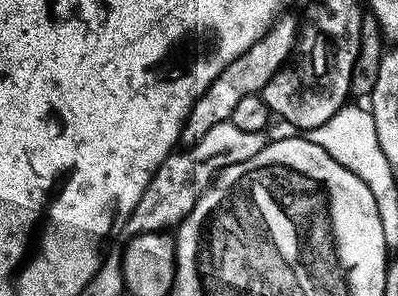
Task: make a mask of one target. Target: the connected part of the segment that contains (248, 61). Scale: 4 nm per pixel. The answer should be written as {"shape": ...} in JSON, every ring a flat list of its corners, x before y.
{"shape":[[279,16,265,35,256,39,256,43,252,43,252,47,248,47,248,51,244,51,244,55,232,59,232,63,228,63,228,67,224,67,224,71,220,71,220,75,216,75,216,79,212,79,212,83,206,88,204,95,196,98,182,128,180,141,183,146,189,147,200,143,200,139,204,139,204,135,208,135,209,129,216,127,216,123,229,121,232,111,236,111,236,103,240,103,240,99,259,96,262,89,272,79,272,75,276,75,276,71,280,71,282,66,287,64,295,50,296,36,300,31,299,18,297,21,296,18,290,16]]}

